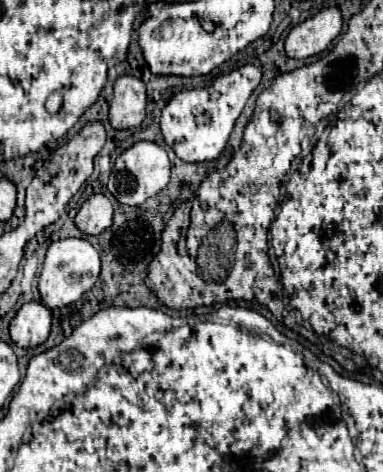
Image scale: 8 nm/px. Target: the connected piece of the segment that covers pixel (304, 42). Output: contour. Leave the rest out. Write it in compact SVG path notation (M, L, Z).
M323 9L313 19L299 23L291 29L285 39L285 53L291 59L309 59L313 55L323 53L331 41L341 31L341 13L339 9Z

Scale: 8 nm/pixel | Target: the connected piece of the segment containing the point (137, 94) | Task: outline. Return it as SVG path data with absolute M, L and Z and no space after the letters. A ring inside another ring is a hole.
M119 77L109 109L111 127L117 131L139 127L145 119L145 105L147 93L143 81L137 77Z

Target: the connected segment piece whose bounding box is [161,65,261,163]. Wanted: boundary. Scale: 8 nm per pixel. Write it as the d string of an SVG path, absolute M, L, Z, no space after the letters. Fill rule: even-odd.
M245 65L241 69L231 71L229 75L219 77L211 87L175 93L162 110L161 133L165 143L185 163L203 163L217 159L225 149L235 121L259 81L261 71L255 65Z

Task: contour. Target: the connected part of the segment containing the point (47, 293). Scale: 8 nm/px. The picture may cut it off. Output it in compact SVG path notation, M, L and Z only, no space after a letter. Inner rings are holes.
M59 239L49 245L43 271L39 275L41 303L49 309L61 309L87 293L99 277L99 253L85 239Z

